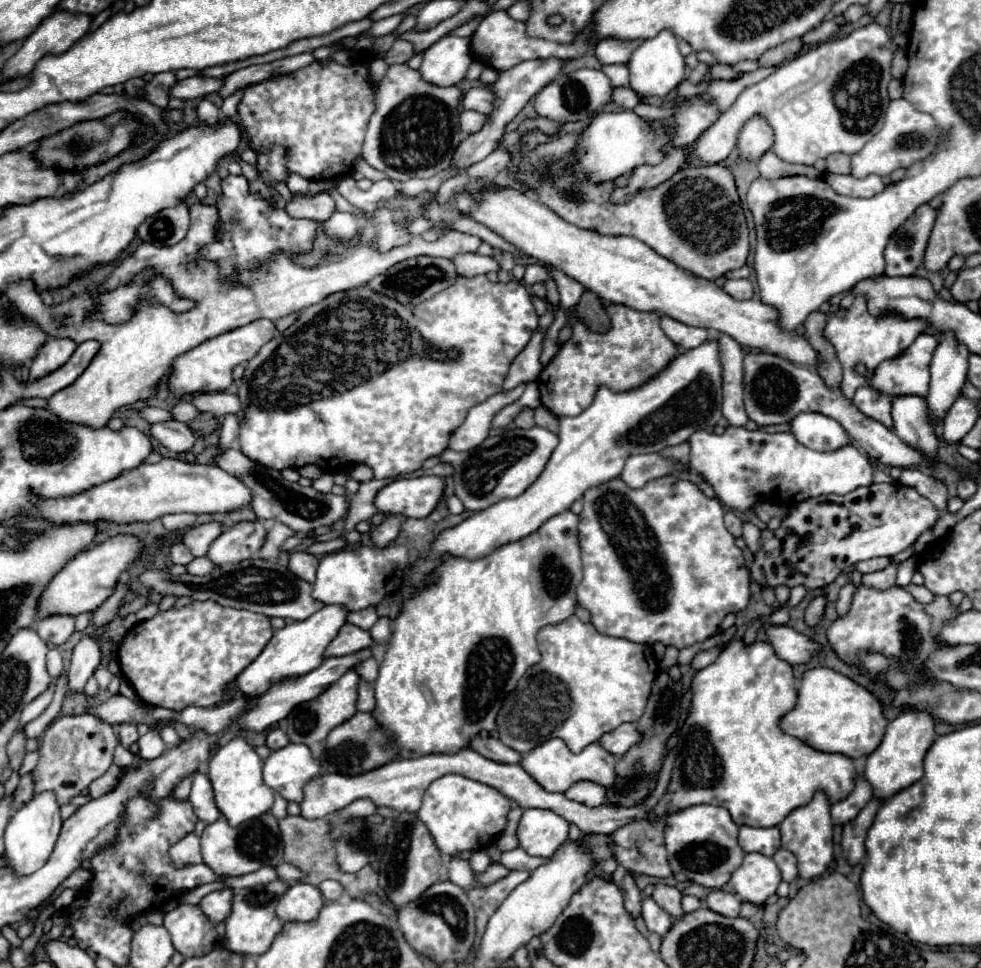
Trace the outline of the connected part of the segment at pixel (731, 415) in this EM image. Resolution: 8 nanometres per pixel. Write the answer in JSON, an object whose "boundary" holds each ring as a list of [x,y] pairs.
{"boundary":[[[715,336],[719,344],[719,360],[723,364],[723,416],[731,426],[745,426],[747,414],[743,408],[743,348],[731,336]]]}

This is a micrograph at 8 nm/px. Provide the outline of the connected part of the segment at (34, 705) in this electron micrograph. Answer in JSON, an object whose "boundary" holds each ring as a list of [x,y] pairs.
{"boundary":[[[53,678],[51,680],[51,684],[49,684],[49,688],[41,694],[41,696],[37,696],[23,712],[21,712],[21,718],[19,718],[19,724],[17,724],[17,732],[21,732],[23,728],[25,728],[25,724],[27,722],[31,722],[31,720],[35,720],[37,716],[41,716],[45,710],[47,710],[47,706],[51,704],[51,700],[53,700],[53,694],[55,694],[55,686],[57,686],[57,680]]]}

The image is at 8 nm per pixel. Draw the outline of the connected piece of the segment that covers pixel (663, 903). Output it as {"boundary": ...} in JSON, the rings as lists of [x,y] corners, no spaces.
{"boundary":[[[655,884],[655,892],[653,892],[653,900],[673,918],[673,920],[681,920],[683,918],[683,906],[681,906],[681,892],[675,886],[663,886],[663,884]]]}

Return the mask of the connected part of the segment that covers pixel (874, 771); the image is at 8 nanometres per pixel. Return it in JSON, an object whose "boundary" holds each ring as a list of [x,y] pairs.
{"boundary":[[[903,710],[893,722],[889,722],[887,732],[879,748],[867,756],[865,778],[873,786],[875,796],[887,800],[891,794],[911,786],[913,782],[923,778],[923,758],[927,748],[931,748],[935,740],[935,720],[929,712],[923,710]]]}

